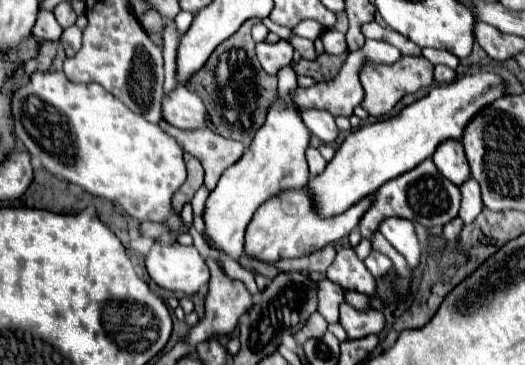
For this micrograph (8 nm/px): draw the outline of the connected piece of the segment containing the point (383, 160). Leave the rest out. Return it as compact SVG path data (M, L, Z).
M481 72L463 76L451 84L435 86L425 98L409 104L397 116L351 132L335 156L327 162L327 168L309 180L315 214L319 214L319 218L337 216L355 206L355 202L363 200L367 194L373 194L387 180L393 180L395 176L401 176L403 172L421 164L425 158L431 158L443 140L461 138L469 118L473 118L479 108L503 96L503 90L503 80L497 74Z

